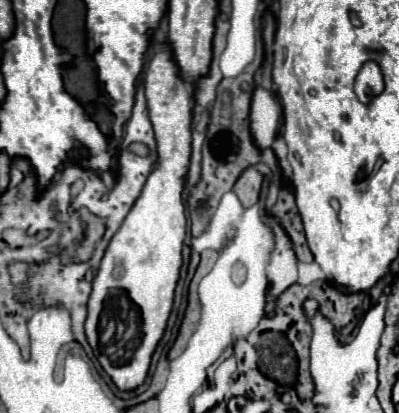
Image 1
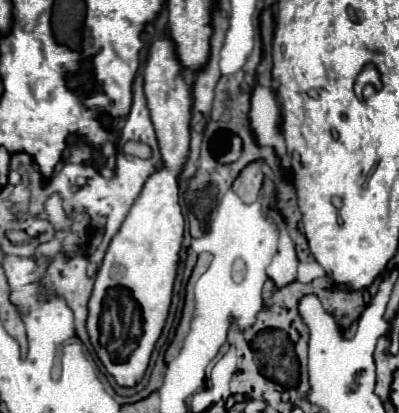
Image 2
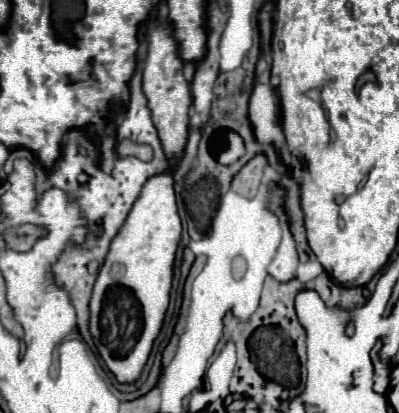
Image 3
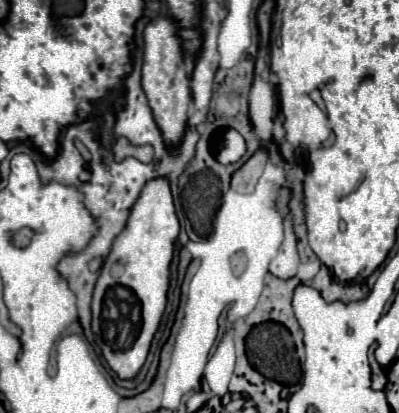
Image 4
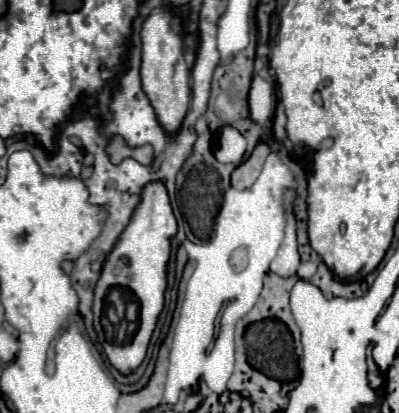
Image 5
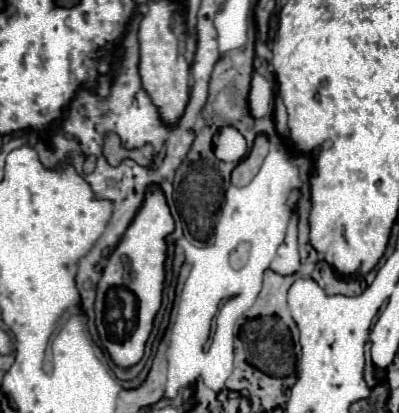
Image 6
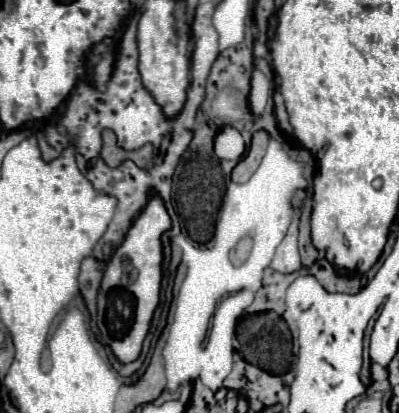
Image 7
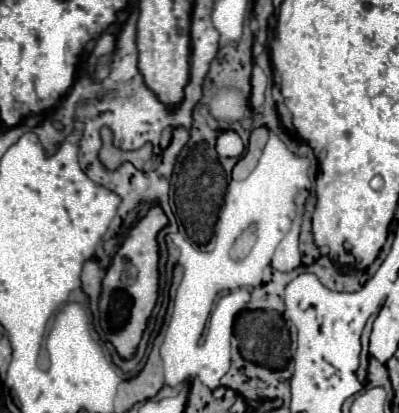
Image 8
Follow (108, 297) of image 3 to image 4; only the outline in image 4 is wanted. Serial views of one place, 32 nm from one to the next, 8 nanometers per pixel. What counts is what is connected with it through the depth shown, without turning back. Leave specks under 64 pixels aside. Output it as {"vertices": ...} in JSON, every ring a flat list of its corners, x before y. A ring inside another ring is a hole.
{"vertices":[[150,180,142,188,128,224,114,240,112,250,104,260,92,300,92,330,96,334,96,344,108,366,120,378,136,376,148,356,150,342,166,308,170,262,178,232,180,224,168,180]]}

